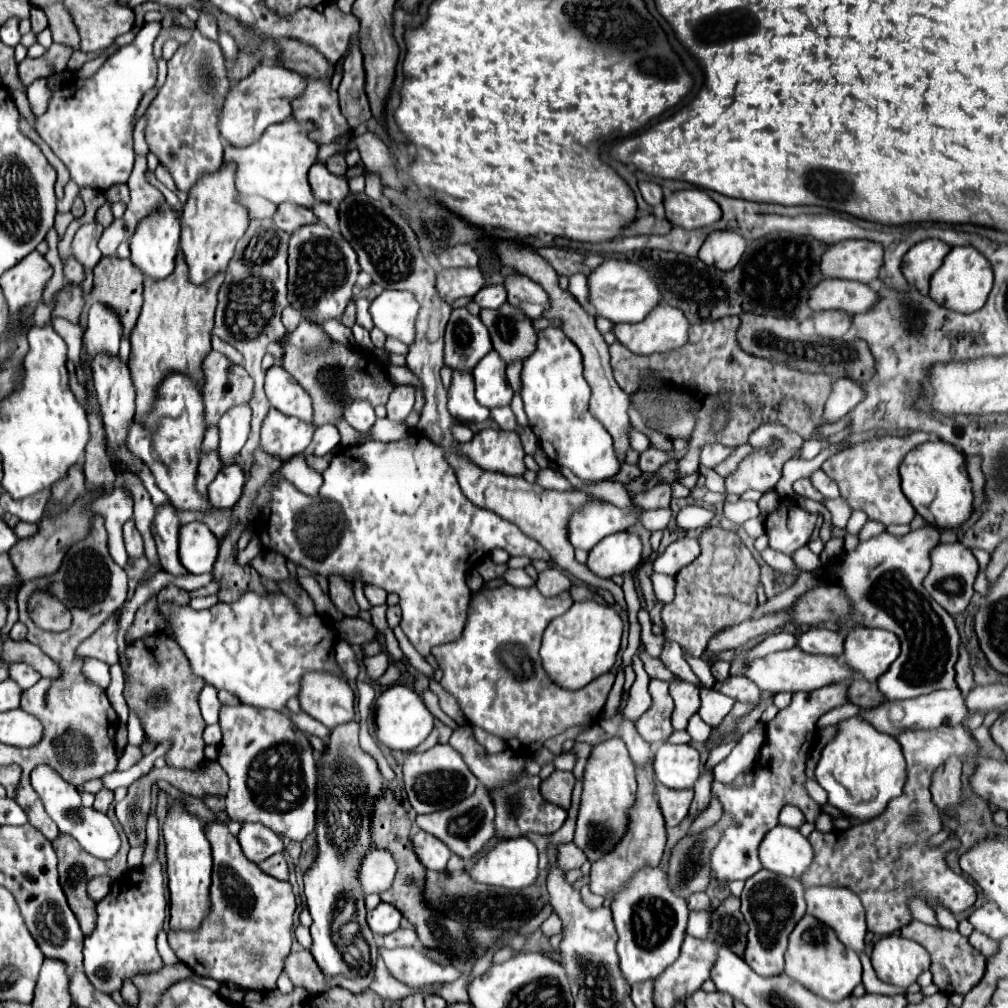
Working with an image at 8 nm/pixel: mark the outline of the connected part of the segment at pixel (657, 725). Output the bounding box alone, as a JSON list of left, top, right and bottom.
[634,680,674,744]

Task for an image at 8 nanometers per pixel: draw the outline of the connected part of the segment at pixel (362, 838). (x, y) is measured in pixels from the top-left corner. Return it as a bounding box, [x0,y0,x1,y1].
[304,720,382,994]

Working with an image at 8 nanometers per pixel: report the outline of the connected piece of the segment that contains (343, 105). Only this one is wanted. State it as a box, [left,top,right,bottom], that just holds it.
[338,44,372,130]

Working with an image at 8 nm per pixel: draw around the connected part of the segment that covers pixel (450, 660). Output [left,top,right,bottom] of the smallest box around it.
[432,584,612,753]

